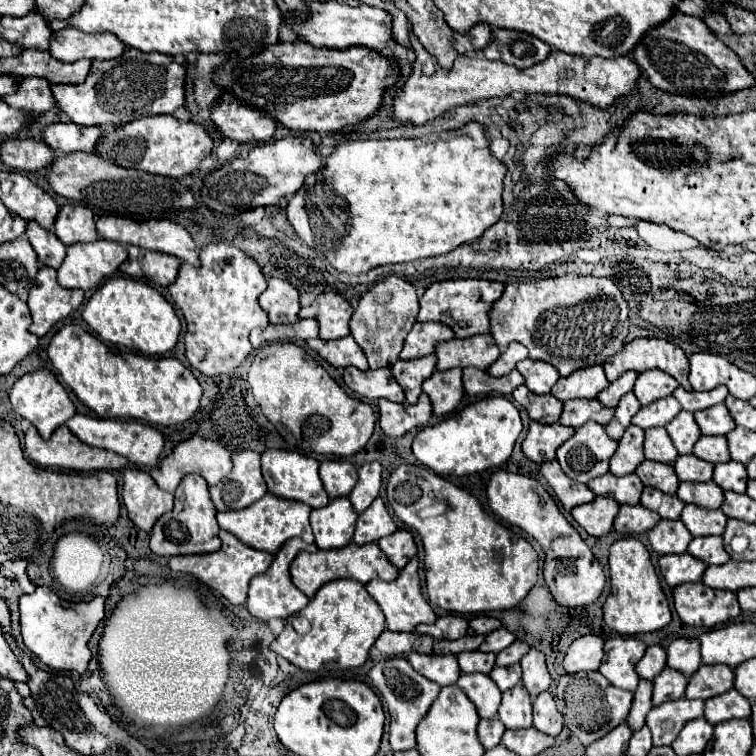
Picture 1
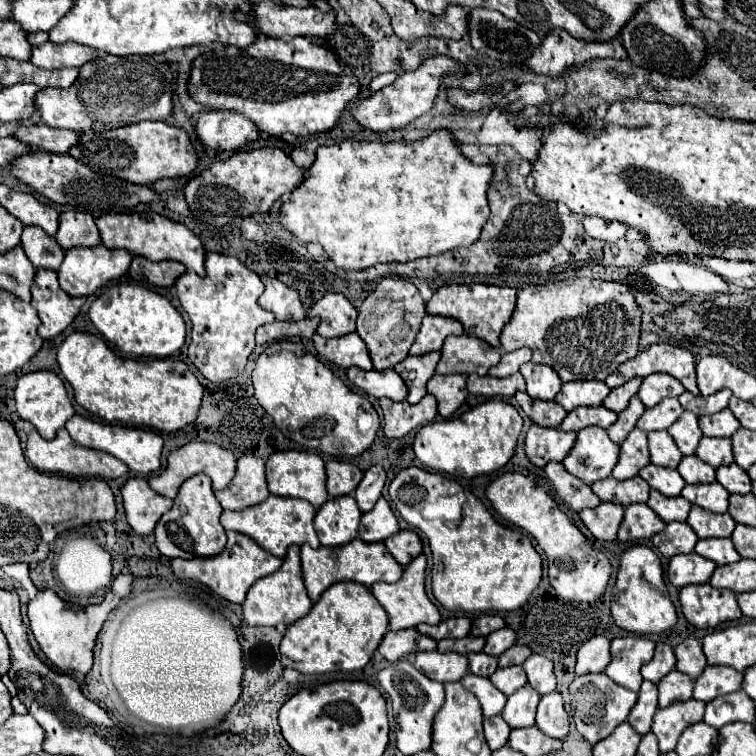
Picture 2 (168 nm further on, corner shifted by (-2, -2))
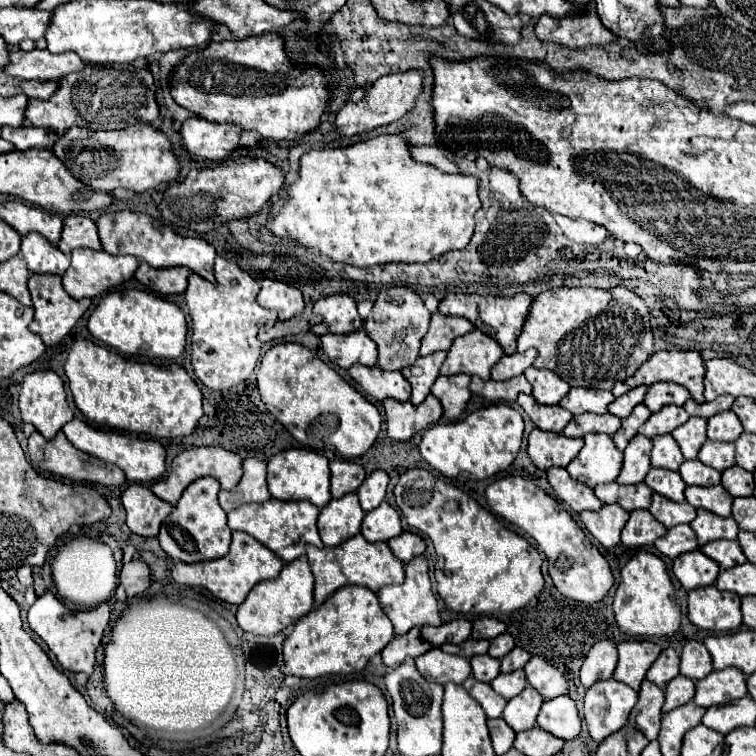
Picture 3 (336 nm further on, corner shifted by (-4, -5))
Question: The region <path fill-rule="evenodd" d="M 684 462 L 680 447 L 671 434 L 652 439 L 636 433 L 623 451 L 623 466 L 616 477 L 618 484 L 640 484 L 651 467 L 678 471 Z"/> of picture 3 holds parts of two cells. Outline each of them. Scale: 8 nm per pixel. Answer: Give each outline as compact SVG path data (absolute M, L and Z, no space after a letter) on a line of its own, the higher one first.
M636 433L623 451L623 466L615 482L623 485L640 484L651 469L652 448L650 438Z
M663 434L652 438L651 441L651 467L678 471L684 462L684 456L674 437L671 434Z

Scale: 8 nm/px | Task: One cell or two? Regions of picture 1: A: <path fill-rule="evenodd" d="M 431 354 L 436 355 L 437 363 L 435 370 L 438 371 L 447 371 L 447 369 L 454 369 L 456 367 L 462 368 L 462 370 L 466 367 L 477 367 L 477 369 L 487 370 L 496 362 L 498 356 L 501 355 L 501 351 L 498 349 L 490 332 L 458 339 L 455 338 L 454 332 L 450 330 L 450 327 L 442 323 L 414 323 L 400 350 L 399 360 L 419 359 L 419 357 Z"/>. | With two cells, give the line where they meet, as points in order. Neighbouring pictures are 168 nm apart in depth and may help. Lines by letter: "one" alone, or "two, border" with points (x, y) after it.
A: two, border (454, 338), (440, 342), (434, 348), (435, 353)

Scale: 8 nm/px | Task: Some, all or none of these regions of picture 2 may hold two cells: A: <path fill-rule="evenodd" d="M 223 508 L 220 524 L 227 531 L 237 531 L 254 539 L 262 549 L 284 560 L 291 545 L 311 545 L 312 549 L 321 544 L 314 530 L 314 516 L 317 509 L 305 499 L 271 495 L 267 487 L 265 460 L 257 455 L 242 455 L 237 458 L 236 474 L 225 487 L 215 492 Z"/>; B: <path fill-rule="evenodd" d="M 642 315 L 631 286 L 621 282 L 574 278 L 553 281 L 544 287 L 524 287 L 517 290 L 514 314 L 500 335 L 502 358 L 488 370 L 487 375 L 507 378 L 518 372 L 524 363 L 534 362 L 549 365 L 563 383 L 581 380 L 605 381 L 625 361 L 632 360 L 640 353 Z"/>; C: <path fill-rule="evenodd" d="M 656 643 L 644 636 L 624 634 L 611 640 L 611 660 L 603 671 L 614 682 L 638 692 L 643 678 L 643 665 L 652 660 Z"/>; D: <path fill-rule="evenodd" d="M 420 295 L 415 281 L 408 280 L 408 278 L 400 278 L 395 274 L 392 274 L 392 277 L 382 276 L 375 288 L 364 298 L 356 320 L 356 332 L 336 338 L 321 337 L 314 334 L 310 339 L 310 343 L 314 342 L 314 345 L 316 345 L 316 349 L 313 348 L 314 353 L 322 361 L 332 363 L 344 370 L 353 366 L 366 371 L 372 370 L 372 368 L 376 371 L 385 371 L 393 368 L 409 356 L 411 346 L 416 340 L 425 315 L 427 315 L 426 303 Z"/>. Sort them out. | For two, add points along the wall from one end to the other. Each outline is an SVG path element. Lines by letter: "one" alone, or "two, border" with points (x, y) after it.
A: two, border (270, 495), (264, 500), (245, 508), (223, 510)
B: two, border (503, 352), (526, 346), (531, 350), (531, 361)
C: one
D: two, border (357, 332), (365, 342), (373, 367)

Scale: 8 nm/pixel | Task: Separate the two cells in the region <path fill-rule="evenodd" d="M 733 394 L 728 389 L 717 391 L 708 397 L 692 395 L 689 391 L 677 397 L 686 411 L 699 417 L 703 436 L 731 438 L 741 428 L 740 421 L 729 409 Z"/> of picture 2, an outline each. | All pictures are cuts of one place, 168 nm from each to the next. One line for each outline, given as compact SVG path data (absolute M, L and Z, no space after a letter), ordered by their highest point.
M728 389L717 391L708 397L702 394L692 395L689 391L677 397L686 411L694 413L697 417L716 414L723 409L729 408L729 400L733 394Z
M729 408L699 417L699 424L703 436L713 438L731 438L741 428L740 421Z

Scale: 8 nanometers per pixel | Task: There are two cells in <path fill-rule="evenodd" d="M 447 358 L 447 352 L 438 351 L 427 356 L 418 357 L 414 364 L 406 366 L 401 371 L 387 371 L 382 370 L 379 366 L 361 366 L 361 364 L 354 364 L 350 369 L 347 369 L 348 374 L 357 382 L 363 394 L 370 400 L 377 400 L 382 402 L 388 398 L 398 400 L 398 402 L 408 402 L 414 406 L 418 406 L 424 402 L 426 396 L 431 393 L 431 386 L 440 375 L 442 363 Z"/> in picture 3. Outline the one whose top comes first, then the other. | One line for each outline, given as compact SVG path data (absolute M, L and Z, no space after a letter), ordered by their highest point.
M434 352L427 354L427 356L418 357L414 364L401 370L404 379L408 380L412 387L411 404L414 406L422 404L426 396L431 393L431 386L438 379L445 358L447 358L447 352Z
M354 364L347 371L370 400L382 402L392 398L398 402L410 401L412 387L401 371L387 371L379 366L361 364Z

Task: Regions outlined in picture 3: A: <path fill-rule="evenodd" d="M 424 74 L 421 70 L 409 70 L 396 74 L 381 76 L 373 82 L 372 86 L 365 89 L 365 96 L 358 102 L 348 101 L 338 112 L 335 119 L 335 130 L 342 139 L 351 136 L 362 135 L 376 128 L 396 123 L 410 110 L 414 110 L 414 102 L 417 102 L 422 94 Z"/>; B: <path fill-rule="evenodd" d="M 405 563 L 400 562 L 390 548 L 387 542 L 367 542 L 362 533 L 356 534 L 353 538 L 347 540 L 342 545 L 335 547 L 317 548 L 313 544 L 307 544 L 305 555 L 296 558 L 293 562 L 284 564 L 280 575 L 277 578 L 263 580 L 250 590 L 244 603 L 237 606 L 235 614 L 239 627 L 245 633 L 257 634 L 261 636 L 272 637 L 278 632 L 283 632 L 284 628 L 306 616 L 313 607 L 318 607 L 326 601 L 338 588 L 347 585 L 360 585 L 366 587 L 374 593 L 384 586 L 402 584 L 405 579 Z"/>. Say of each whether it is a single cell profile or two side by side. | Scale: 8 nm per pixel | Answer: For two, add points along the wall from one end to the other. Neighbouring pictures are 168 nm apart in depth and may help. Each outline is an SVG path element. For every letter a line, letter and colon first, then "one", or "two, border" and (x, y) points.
A: one
B: two, border (305, 554), (309, 569), (314, 578), (312, 589), (313, 606)

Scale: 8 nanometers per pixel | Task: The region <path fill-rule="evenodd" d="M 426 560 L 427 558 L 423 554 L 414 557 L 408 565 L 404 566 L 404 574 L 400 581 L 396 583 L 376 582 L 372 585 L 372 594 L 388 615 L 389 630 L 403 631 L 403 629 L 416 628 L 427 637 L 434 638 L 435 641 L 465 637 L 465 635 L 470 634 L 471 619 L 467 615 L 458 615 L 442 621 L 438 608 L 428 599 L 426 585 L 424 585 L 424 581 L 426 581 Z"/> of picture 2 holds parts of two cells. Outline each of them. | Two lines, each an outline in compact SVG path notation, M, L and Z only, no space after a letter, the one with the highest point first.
M423 554L414 557L408 565L404 566L404 574L400 581L396 583L376 582L372 585L372 594L388 615L389 630L403 631L403 629L416 628L421 623L427 623L428 625L440 623L441 614L436 605L426 595L426 585L424 585L424 581L426 581L426 560L427 558Z
M458 615L443 621L440 620L440 623L436 625L421 623L421 625L416 626L416 630L427 637L434 638L435 641L441 641L447 638L460 639L465 637L465 635L470 634L471 626L471 619L467 615Z

